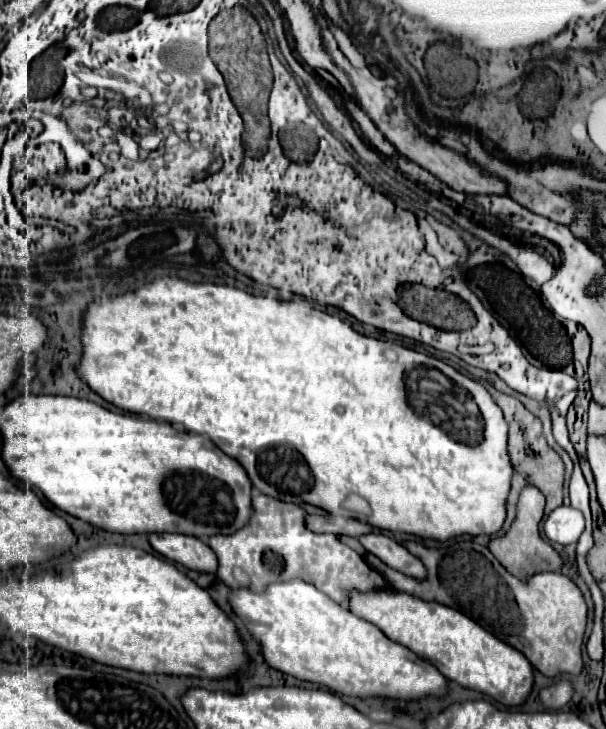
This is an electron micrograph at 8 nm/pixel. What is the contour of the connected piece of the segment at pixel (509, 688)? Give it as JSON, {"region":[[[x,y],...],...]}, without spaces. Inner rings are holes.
{"region":[[[378,588],[368,592],[348,590],[346,608],[352,614],[376,624],[388,638],[404,644],[422,660],[432,662],[440,674],[464,688],[482,692],[506,706],[518,706],[530,694],[532,664],[526,660],[526,656],[520,650],[506,646],[502,640],[454,608],[426,602],[402,590],[396,590],[394,594],[392,588]]]}

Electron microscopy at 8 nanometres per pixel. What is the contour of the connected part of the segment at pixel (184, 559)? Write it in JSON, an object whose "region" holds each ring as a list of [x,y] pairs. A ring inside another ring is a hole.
{"region":[[[154,532],[154,534],[148,534],[148,542],[164,558],[178,562],[190,570],[216,572],[218,568],[218,560],[212,548],[208,548],[208,544],[196,536]]]}

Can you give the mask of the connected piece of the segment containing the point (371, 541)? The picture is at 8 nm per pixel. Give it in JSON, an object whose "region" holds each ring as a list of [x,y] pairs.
{"region":[[[364,534],[358,538],[364,548],[368,548],[370,554],[378,556],[384,564],[390,564],[394,570],[400,570],[408,576],[424,578],[426,570],[418,558],[414,558],[410,552],[406,552],[396,540],[392,540],[386,534]]]}

